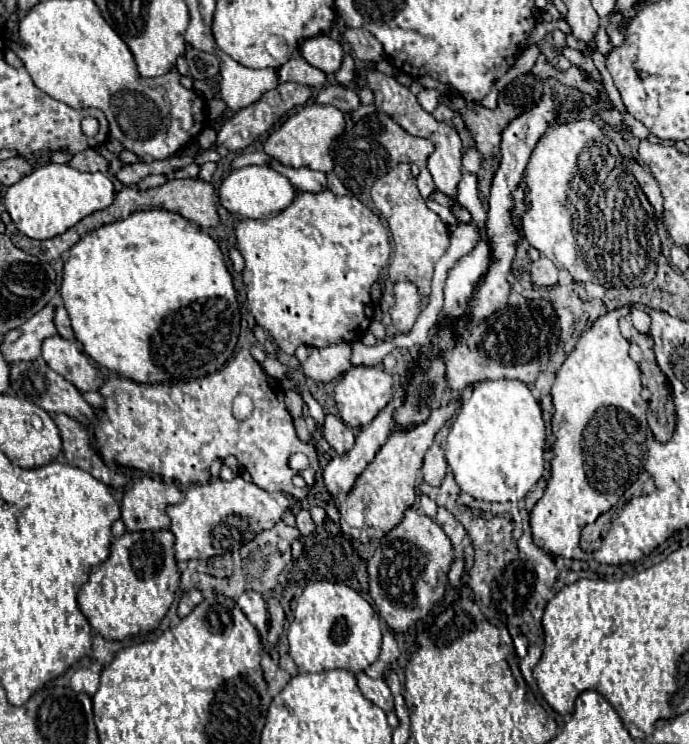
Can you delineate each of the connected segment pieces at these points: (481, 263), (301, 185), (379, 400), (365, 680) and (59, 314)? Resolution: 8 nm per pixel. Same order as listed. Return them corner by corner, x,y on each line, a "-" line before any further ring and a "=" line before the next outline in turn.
482,239
474,251
470,251
464,259
460,259
448,273
446,287
444,287
444,307
440,311
440,321
444,317
458,319
466,313
468,301
472,297
472,291
478,283
478,279
486,273
490,265
488,255
488,243
=
272,161
270,167
274,171
278,171
280,175
288,177
290,183
298,191
312,191
312,193
316,193
316,191
326,189
326,175
322,171
314,171
310,167
298,167
298,169
294,169
294,167
286,167
286,165
278,163
278,161
=
352,367
344,373
342,381
334,389
336,407
340,417
350,427
364,427
368,425
392,399
394,393
394,377
384,371
384,367
=
358,673
358,687
366,699
376,703
382,711
394,711
394,697
382,679
370,679
366,673
=
62,305
56,307
54,325
56,325
56,329
58,329
58,335
62,335
64,339
74,341
74,333
72,333
72,327
70,327
70,319
68,319
68,313
66,313
66,309
64,309

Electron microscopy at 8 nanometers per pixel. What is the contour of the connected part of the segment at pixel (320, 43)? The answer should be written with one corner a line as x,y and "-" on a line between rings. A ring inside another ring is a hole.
318,35
318,37
310,37
302,43
300,47
300,55
316,69
324,71
326,75
332,75
338,71
340,63
342,63
342,47
338,41
326,37
326,35

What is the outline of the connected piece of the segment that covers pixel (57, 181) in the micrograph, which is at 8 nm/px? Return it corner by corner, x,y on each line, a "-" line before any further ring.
56,163
36,167
30,175
24,175
4,193
4,207
16,223
16,229
30,239
56,237
86,215
106,209
112,201
114,185
104,173
82,173
70,165

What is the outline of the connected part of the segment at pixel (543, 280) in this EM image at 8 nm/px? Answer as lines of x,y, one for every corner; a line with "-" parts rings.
542,255
538,261
530,265
530,277
532,283
538,287
554,287
558,281
558,267

